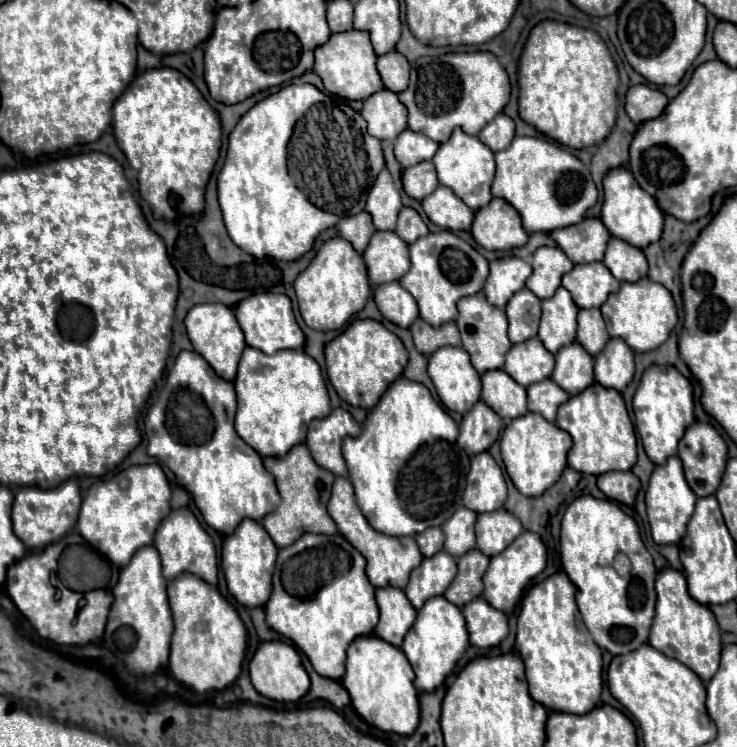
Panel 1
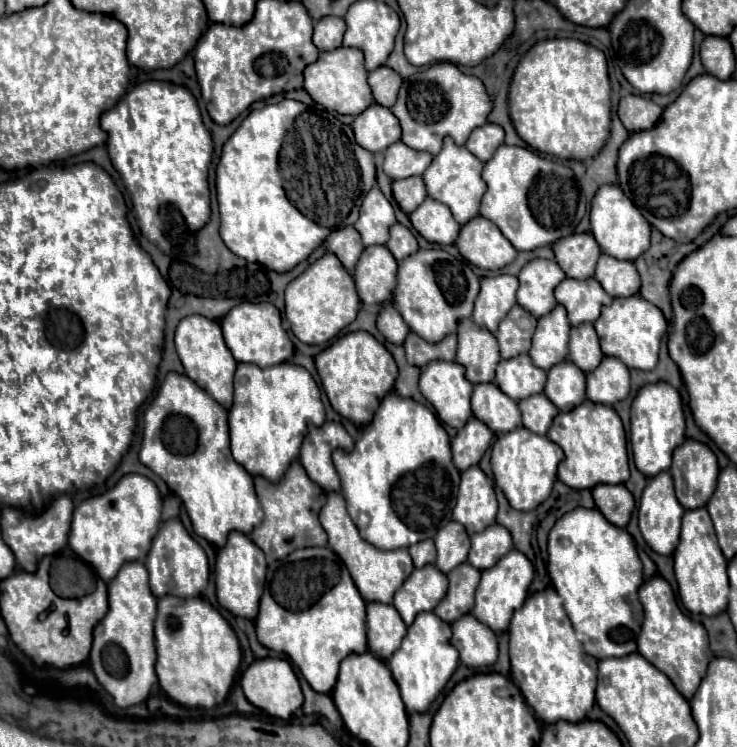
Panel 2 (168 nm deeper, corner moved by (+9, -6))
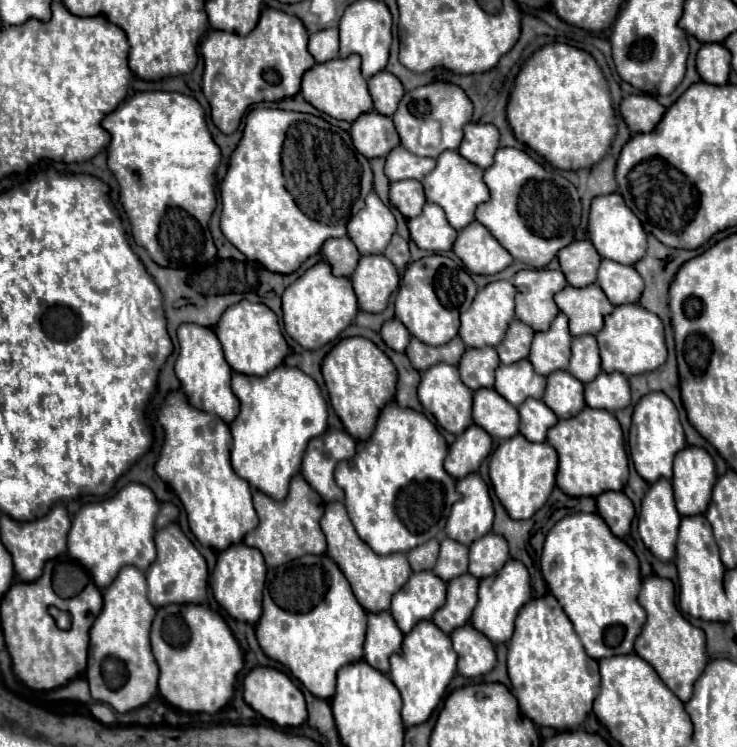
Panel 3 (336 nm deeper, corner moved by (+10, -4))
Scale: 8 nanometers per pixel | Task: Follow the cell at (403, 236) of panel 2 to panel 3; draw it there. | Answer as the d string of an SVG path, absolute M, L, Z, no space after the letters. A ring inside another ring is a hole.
M396 232L388 244L388 248L384 250L384 256L388 260L392 260L392 264L398 268L398 270L404 270L410 262L410 248L408 248L408 242Z

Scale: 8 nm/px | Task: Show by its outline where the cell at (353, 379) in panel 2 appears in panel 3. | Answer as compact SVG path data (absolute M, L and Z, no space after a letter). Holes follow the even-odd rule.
M344 338L322 360L322 376L330 394L330 404L342 418L348 434L356 440L368 440L380 408L394 398L396 368L390 358L368 338Z

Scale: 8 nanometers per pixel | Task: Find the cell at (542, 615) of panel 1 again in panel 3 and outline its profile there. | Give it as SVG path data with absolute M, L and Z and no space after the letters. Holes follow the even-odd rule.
M554 594L534 598L520 608L514 634L508 642L508 676L520 710L536 726L556 730L578 728L592 710L600 688L598 662L586 654Z

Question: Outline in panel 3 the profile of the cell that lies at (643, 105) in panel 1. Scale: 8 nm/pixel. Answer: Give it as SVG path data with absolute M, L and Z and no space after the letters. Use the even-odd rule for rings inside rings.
M646 94L626 96L620 104L620 114L632 132L652 132L664 110L666 108L662 104Z

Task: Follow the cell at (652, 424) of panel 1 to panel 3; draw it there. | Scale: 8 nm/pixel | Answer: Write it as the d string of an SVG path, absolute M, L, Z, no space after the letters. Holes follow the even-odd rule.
M650 392L642 396L640 402L634 406L632 426L628 432L628 446L636 472L648 484L652 484L652 480L658 478L672 478L672 456L686 446L686 438L678 418L678 410L664 392Z

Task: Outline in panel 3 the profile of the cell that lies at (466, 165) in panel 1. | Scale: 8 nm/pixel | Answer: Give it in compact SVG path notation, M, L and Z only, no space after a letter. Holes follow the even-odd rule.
M446 150L446 152L442 152L438 156L436 168L430 174L426 174L426 178L422 180L422 186L424 186L424 192L426 192L426 200L444 208L446 218L452 224L452 228L462 230L464 226L474 222L476 206L480 202L488 200L490 192L488 192L488 186L482 180L482 174L484 174L484 170L478 168L476 164L468 162L464 156L460 156L458 150Z

